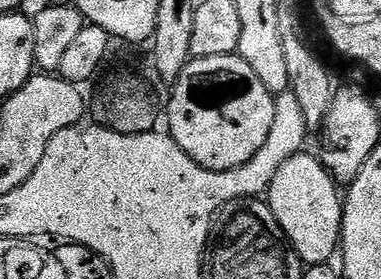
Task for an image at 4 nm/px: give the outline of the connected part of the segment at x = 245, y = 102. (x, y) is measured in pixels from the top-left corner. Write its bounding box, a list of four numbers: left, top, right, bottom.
[168,54,277,172]

